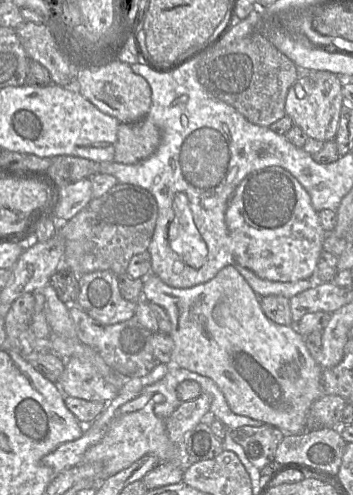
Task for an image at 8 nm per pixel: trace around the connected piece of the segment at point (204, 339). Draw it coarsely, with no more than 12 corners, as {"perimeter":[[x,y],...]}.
{"perimeter":[[234,267],[190,288],[150,273],[172,366],[232,412],[306,431],[323,369]]}

